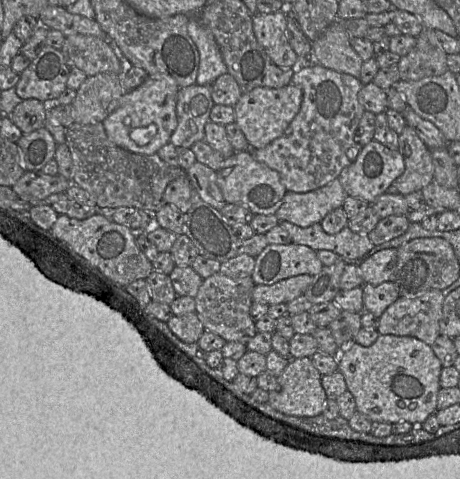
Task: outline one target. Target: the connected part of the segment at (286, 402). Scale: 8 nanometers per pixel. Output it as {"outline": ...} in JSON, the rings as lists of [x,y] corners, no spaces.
{"outline":[[[311,357],[290,359],[277,377],[278,389],[268,391],[268,402],[273,408],[287,415],[319,415],[328,398],[321,377]]]}

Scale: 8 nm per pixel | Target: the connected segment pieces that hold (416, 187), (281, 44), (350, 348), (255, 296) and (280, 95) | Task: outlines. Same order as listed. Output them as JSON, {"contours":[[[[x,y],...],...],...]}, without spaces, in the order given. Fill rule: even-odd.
{"contours":[[[[406,125],[398,137],[398,150],[403,155],[405,169],[392,185],[403,196],[422,191],[434,181],[431,149]]],[[[283,10],[270,14],[256,13],[253,30],[258,43],[280,68],[297,68],[300,57],[288,40],[287,17]]],[[[379,335],[370,346],[352,342],[341,348],[338,360],[338,371],[343,374],[347,389],[355,398],[356,411],[370,418],[372,422],[410,422],[415,427],[438,411],[437,401],[443,365],[431,346],[423,341],[411,336]]],[[[307,274],[293,276],[271,285],[255,285],[252,291],[252,301],[273,304],[287,304],[295,298],[303,295],[309,285],[312,277]]],[[[289,84],[282,88],[257,87],[242,94],[233,106],[235,122],[243,132],[250,149],[262,149],[281,137],[300,110],[303,100],[301,88]]]]}

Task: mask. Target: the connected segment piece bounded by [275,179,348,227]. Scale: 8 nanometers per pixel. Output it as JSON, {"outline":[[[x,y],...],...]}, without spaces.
{"outline":[[[338,179],[306,193],[287,191],[275,216],[300,227],[320,223],[331,211],[342,207],[348,197]]]}

